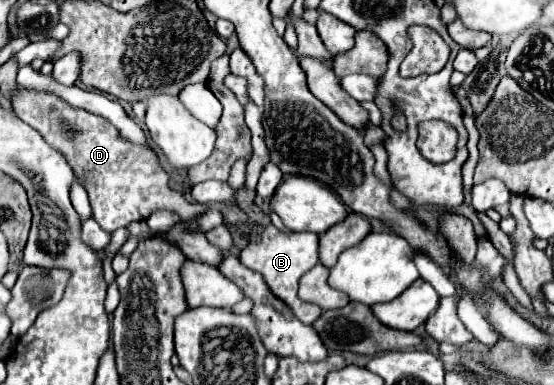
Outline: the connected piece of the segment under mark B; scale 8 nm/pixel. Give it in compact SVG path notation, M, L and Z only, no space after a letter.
M267 224L263 228L261 240L245 246L239 260L247 268L261 272L265 276L271 292L277 298L281 298L285 304L289 304L289 308L293 310L293 314L297 314L297 318L301 322L313 324L323 314L323 310L317 304L309 304L309 302L301 300L297 294L301 276L319 262L319 234L315 234L315 232L281 232L273 224Z

